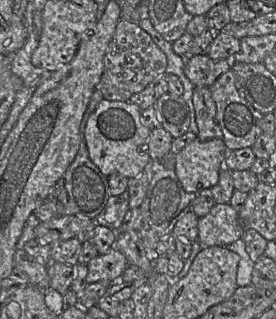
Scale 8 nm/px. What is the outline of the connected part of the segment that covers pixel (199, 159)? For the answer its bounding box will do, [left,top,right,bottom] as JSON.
[175,138,227,193]

